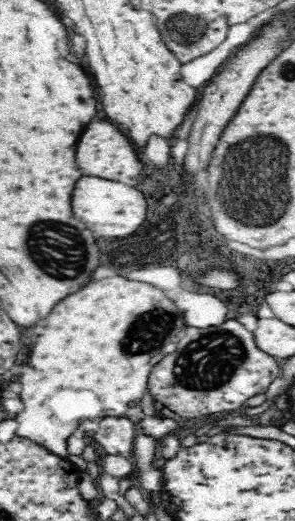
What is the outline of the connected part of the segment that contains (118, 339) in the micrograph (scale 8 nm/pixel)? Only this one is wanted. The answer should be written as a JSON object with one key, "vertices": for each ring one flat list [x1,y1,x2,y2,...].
{"vertices":[[117,274,91,280,79,292,65,296,49,314,47,328,35,340,31,360,23,368,21,398,27,408,17,416,17,434,64,458,68,454,68,450,65,450,65,436,77,426,81,418,97,420,106,416,124,416,136,425,145,416,139,402,145,394,149,370,153,368,151,358,153,354,165,350,165,344,177,338,185,326,185,316,169,293,147,282,129,280,127,276]]}

